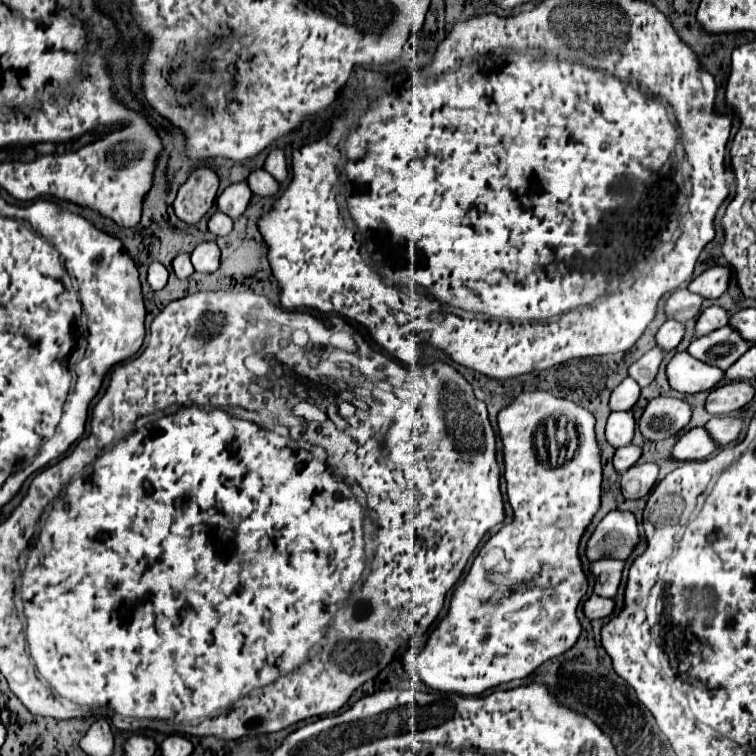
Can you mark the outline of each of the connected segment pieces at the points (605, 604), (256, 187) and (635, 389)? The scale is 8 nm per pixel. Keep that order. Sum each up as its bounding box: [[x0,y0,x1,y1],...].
[[583,595,615,619],[247,169,279,197],[609,377,641,411]]

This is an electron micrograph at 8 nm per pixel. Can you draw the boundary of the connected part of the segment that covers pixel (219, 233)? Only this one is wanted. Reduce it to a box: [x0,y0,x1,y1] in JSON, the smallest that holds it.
[209,211,233,237]

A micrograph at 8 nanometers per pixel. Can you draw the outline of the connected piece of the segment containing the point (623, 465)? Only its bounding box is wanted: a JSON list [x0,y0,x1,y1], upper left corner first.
[613,445,641,471]

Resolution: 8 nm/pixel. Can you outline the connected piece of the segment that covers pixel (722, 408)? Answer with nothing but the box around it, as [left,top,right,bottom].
[705,381,755,415]

